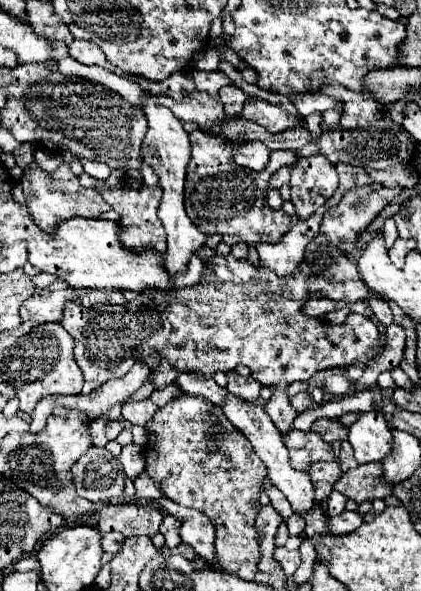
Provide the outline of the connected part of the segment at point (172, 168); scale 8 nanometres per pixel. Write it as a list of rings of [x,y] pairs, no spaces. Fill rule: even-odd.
[[[145,100],[143,112],[147,118],[147,134],[143,138],[141,158],[155,170],[155,174],[159,176],[159,184],[163,188],[163,198],[159,204],[159,220],[163,222],[163,226],[167,230],[167,252],[165,252],[163,266],[167,268],[169,274],[179,274],[179,272],[187,270],[191,256],[207,240],[207,236],[201,234],[197,230],[197,226],[193,226],[191,218],[185,214],[185,208],[183,208],[183,184],[185,184],[185,170],[187,170],[189,158],[191,158],[191,144],[189,144],[189,136],[185,134],[181,122],[169,108],[165,108],[153,100]]]

